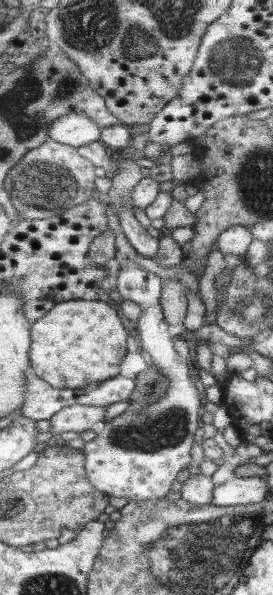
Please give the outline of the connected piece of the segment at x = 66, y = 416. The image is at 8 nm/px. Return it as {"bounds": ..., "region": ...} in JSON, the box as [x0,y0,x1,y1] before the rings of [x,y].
{"bounds":[50,404,107,434],"region":[[[75,404],[59,411],[50,418],[50,433],[63,434],[63,432],[85,432],[85,430],[98,430],[106,417],[107,409],[103,406],[85,406]]]}

